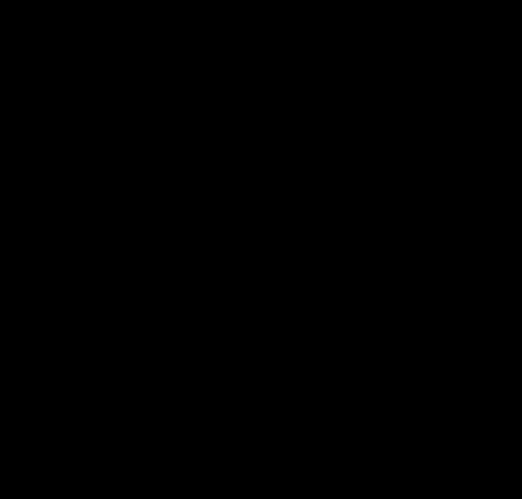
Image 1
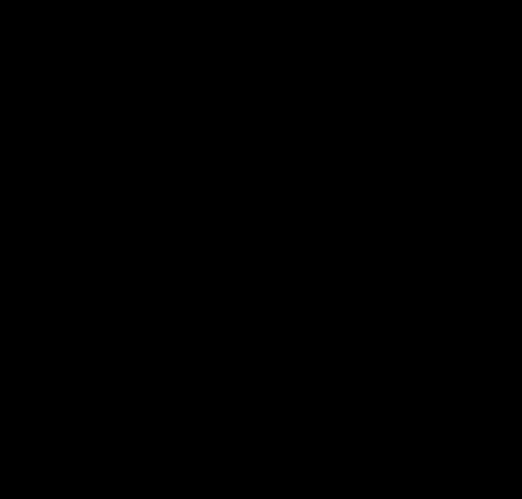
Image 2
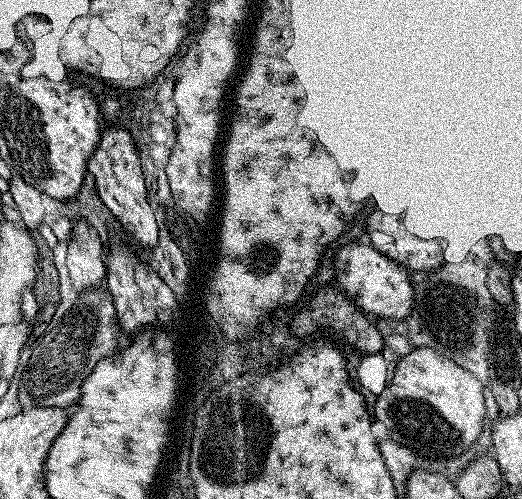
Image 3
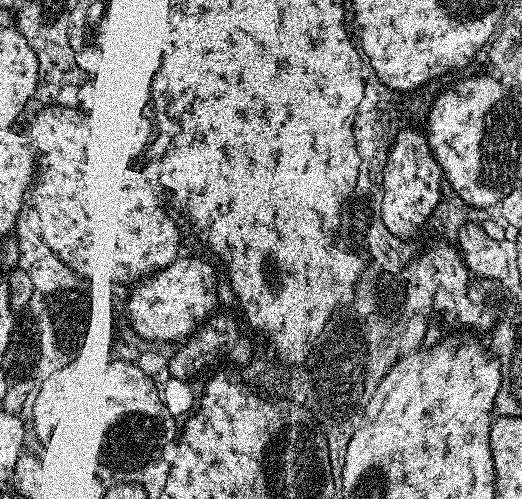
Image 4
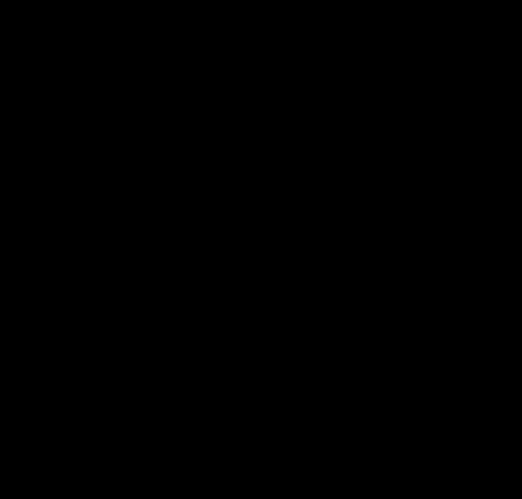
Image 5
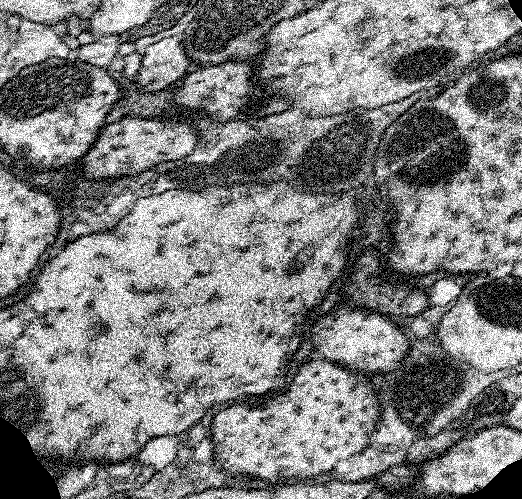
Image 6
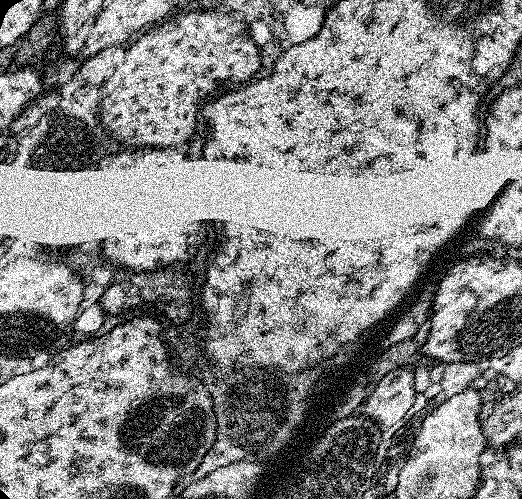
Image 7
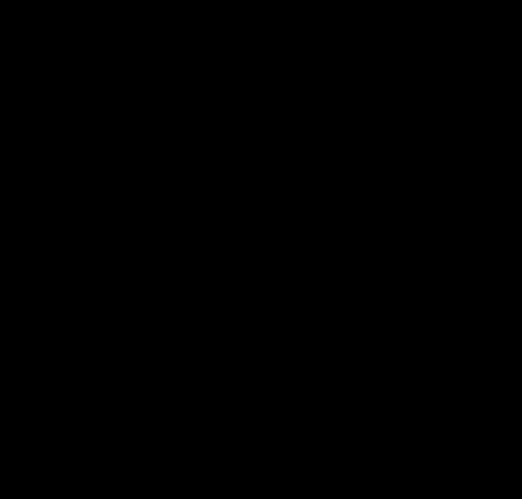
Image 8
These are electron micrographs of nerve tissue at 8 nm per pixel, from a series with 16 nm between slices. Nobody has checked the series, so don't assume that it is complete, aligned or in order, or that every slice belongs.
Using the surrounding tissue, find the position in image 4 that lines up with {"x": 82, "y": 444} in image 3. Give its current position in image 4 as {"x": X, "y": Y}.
{"x": 472, "y": 452}

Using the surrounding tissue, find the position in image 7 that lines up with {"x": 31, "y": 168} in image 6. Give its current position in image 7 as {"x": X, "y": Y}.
{"x": 486, "y": 251}

